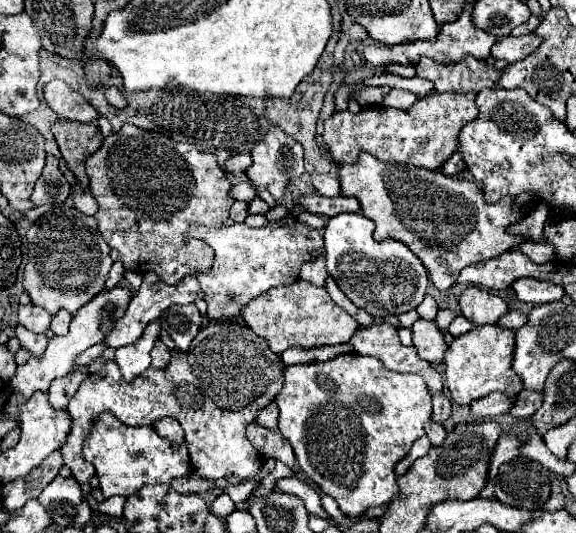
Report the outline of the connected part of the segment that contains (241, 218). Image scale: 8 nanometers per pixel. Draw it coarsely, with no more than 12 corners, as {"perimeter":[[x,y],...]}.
{"perimeter":[[233,202],[231,218],[245,222],[247,202]]}

